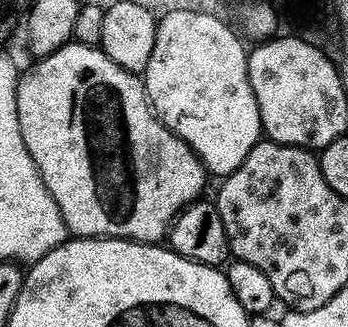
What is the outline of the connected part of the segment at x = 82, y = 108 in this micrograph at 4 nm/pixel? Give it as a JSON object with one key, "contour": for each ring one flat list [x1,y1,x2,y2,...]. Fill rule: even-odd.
{"contour":[[71,42,34,62,27,72,25,69,21,73,18,81,16,110,20,118,20,134,24,138,24,146,28,146,28,154,32,154,32,162,36,162,36,170,44,186,48,186,52,198,56,198,56,206,60,206,60,214,66,223,67,233,75,237,132,239,137,244,156,244,167,239,174,217,182,211,183,207,194,203,203,195,202,187,206,184,208,173,202,164,202,159,154,115,150,99,146,96,145,83,135,73,125,72,119,64,112,62,112,58,108,58,101,47,89,48,87,44]]}

